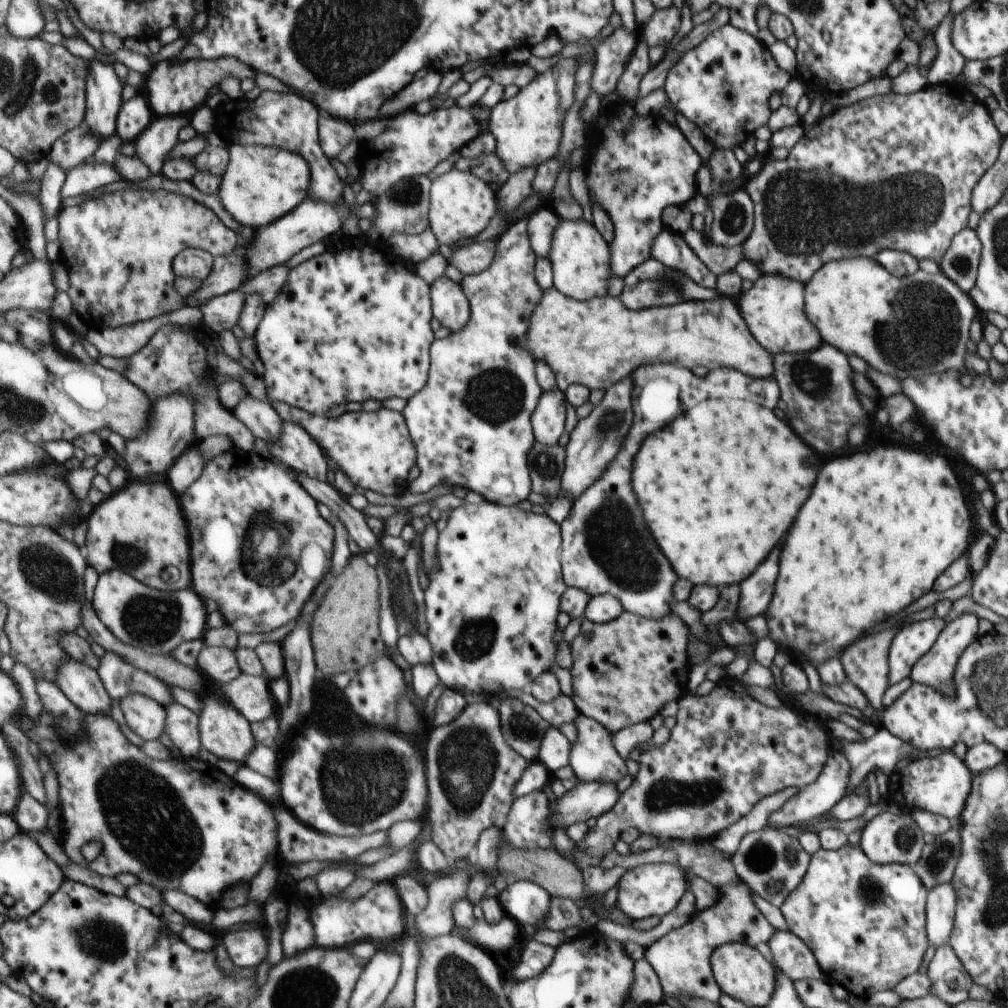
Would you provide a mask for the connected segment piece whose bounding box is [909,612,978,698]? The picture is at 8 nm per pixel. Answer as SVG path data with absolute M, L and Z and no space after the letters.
M960 614L956 620L952 620L944 627L935 646L915 664L914 670L909 676L914 683L922 683L936 689L936 692L944 693L944 696L956 696L955 674L959 666L960 656L974 643L978 632L978 618L974 614Z

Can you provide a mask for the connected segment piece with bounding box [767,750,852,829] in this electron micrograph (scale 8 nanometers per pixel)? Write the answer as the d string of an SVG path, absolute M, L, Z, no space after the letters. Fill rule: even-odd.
M839 750L832 753L830 759L828 759L827 766L824 767L822 774L808 787L799 789L792 798L788 799L788 802L776 810L770 818L768 818L767 826L770 828L784 828L784 826L796 826L796 822L808 822L812 818L818 818L822 814L829 812L831 808L840 802L846 796L846 788L848 788L848 780L850 780L850 764L848 760L844 758L844 754Z

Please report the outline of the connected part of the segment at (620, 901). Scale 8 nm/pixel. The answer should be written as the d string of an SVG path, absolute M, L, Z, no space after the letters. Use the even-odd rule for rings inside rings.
M643 864L627 869L616 884L615 907L632 920L657 916L662 918L675 910L690 888L688 872L675 864Z

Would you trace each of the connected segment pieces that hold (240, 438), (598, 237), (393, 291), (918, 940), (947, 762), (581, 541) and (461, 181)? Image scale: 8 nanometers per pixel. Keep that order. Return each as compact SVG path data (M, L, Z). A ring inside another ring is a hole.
M168 324L164 326L150 344L128 358L128 370L124 374L134 383L144 389L154 399L168 398L178 392L188 393L196 400L196 434L199 441L213 436L231 436L238 447L250 449L256 444L256 435L234 410L226 408L220 401L218 389L220 385L215 382L211 361L208 360L210 352L204 346L207 340L200 340L198 332L186 332L182 325Z
M565 218L559 220L560 226L556 228L555 244L551 255L548 256L552 264L553 287L579 301L604 298L608 294L608 284L610 284L610 296L622 295L624 282L620 278L610 276L611 248L599 229L585 219L576 222Z
M373 238L372 241L352 241L345 248L326 250L326 252L304 261L292 269L291 279L287 287L280 292L276 302L268 305L266 316L260 324L255 336L257 350L264 365L269 398L278 402L288 402L316 415L325 415L334 406L342 406L348 402L366 402L366 400L386 400L386 398L412 399L427 384L430 370L430 346L434 334L430 330L430 320L434 312L430 312L430 290L428 284L406 264L380 264L380 247L383 244Z
M848 844L835 851L820 848L811 854L804 878L786 897L780 910L790 931L812 950L825 979L867 1000L875 992L894 989L920 970L930 944L924 930L924 902L926 887L913 867L900 863L878 864L859 845Z
M942 752L939 756L923 757L911 761L900 771L899 790L904 796L905 810L925 810L935 815L948 818L951 823L958 821L963 808L974 790L974 774L965 761L961 760L953 752Z
M640 422L632 424L632 436L628 436L624 452L616 456L616 464L572 503L569 516L560 526L563 528L564 580L569 587L579 588L591 597L612 594L620 600L624 610L662 620L672 615L671 606L679 602L672 588L678 576L646 530L630 486L632 458L650 432L650 428L640 428Z
M453 168L435 180L431 194L431 229L439 244L452 246L467 242L478 236L482 230L487 230L486 224L490 225L495 218L496 198L494 192L482 182L482 178L475 173Z

